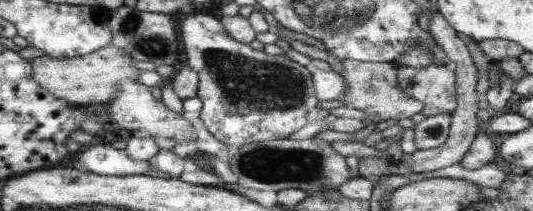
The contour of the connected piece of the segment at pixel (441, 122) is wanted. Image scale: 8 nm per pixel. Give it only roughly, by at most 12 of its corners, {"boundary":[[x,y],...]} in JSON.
{"boundary":[[451,114],[428,116],[413,131],[418,150],[448,139]]}

